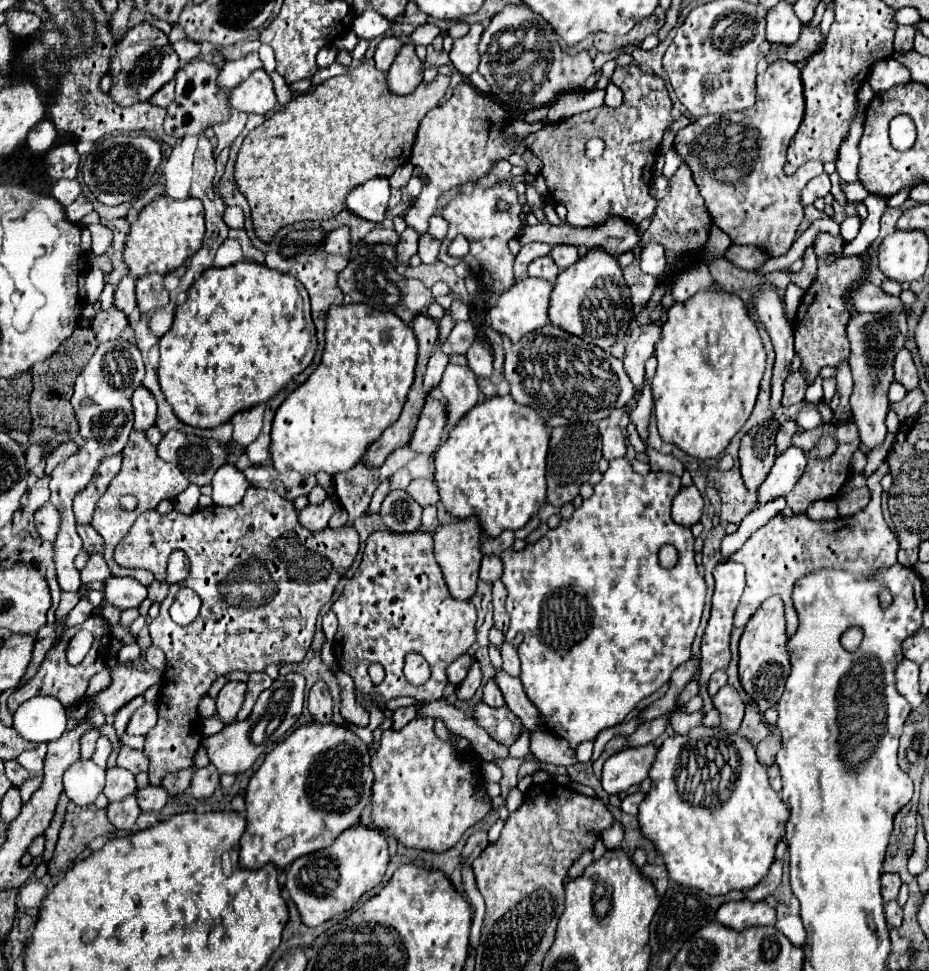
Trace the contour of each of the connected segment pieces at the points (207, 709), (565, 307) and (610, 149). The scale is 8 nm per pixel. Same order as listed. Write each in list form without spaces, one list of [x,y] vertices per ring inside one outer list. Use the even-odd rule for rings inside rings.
[[[205,696],[205,700],[201,700],[199,704],[199,714],[201,718],[211,718],[211,716],[217,716],[217,708],[215,708],[215,700]]]
[[[589,250],[587,256],[561,270],[549,300],[549,324],[585,342],[597,344],[605,352],[609,352],[615,342],[623,340],[631,324],[631,300],[617,258],[603,250]]]
[[[635,64],[617,66],[611,82],[621,88],[625,96],[619,108],[601,106],[583,118],[573,116],[565,122],[549,124],[527,136],[521,144],[541,158],[541,174],[547,180],[547,188],[555,202],[565,204],[567,222],[575,228],[593,228],[611,216],[619,216],[639,226],[645,218],[651,218],[657,208],[657,200],[649,192],[653,166],[661,138],[673,122],[665,82],[655,74],[641,72]],[[589,138],[601,138],[605,142],[603,158],[591,160],[585,156],[585,144]]]

